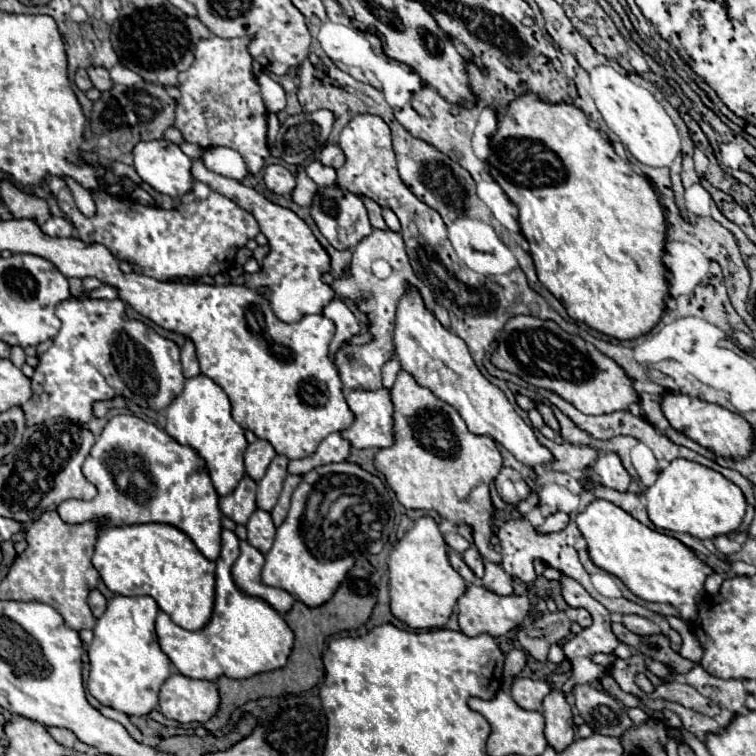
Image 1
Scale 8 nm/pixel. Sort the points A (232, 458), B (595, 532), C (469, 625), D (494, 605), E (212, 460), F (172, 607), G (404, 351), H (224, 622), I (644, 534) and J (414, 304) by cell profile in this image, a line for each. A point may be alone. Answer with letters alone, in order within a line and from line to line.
A E
B I
C D
F
G J
H

